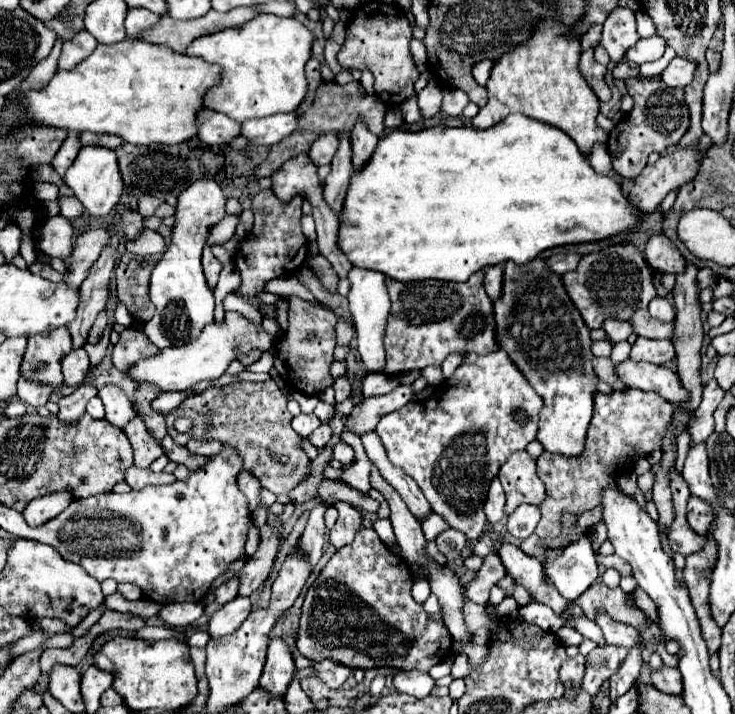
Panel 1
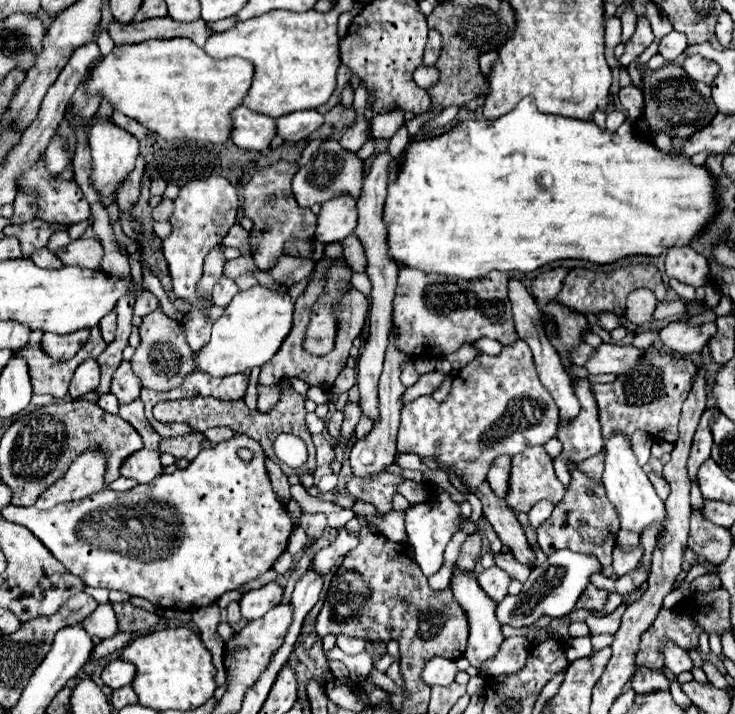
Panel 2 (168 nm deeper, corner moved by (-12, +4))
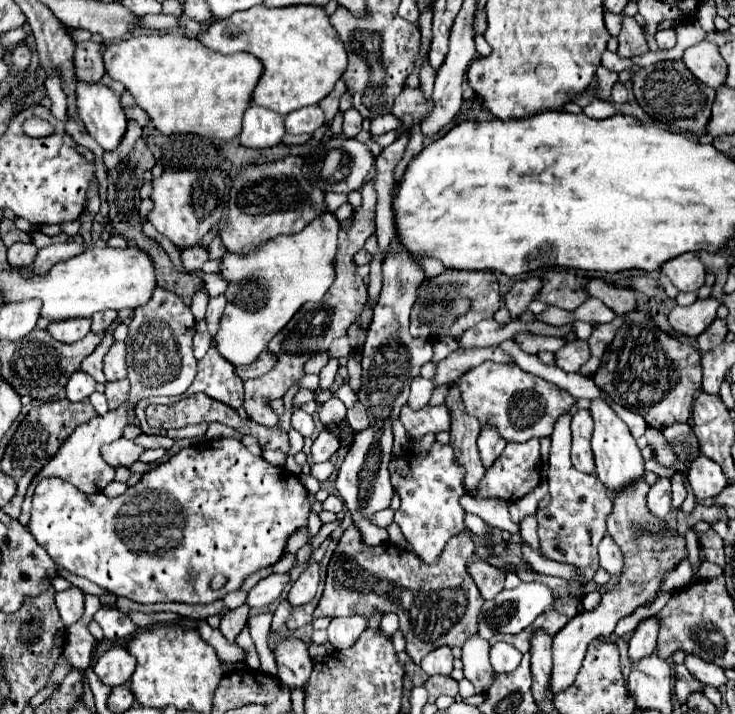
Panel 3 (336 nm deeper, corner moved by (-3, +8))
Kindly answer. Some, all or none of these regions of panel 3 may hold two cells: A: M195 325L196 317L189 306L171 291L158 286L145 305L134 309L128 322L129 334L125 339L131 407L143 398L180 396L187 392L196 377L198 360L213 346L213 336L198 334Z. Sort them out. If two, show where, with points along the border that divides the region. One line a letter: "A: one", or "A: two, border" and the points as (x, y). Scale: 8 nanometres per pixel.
A: two, border (196, 332), (191, 340), (191, 348), (193, 354), (198, 359)

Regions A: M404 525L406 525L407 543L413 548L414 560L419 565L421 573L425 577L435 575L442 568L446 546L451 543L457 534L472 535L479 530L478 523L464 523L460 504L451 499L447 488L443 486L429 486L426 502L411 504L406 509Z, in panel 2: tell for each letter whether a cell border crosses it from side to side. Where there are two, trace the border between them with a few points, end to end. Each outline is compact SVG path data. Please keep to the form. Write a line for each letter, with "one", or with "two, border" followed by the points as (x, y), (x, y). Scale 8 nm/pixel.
A: one

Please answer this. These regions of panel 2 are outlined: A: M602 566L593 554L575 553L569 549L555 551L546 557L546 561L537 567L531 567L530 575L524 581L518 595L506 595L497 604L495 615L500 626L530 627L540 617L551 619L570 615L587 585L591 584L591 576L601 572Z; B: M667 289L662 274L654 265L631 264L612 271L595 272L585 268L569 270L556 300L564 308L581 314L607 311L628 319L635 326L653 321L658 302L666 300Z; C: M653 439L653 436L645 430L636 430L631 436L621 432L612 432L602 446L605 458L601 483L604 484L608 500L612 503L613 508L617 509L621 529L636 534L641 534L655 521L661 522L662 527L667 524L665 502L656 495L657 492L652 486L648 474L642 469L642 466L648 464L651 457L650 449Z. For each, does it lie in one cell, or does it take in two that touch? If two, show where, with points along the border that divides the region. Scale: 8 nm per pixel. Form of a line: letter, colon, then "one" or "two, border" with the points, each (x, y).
A: one
B: two, border (658, 301), (647, 288), (635, 288), (624, 300), (624, 316)
C: two, border (631, 436), (632, 449), (641, 466)

